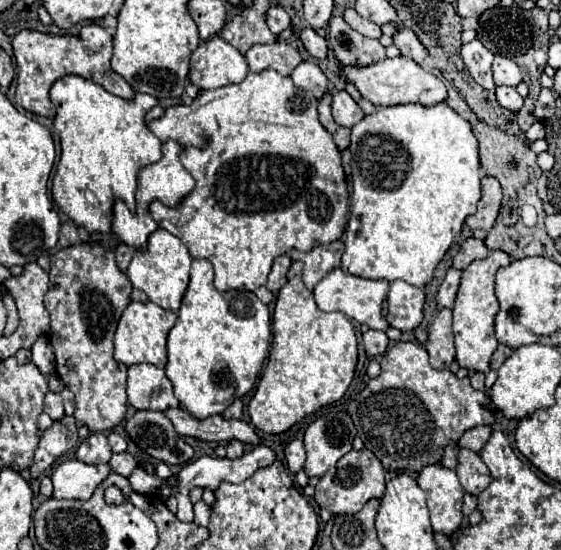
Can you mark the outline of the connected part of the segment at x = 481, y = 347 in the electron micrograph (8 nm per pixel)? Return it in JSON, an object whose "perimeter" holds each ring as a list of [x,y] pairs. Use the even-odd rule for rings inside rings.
{"perimeter":[[[490,251],[486,259],[472,261],[462,271],[462,283],[456,295],[454,305],[454,339],[456,339],[456,361],[460,367],[466,367],[470,371],[482,371],[488,373],[488,361],[492,353],[498,347],[498,341],[494,337],[494,317],[498,313],[498,299],[494,293],[494,275],[498,267],[508,265],[512,259],[504,251]]]}

